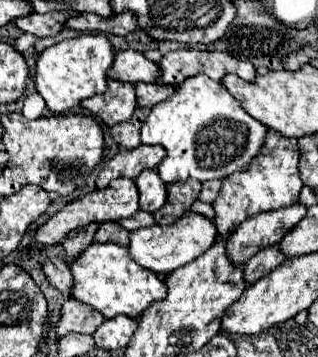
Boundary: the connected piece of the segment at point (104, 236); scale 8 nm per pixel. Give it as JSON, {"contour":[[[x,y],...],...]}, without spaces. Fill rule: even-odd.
{"contour":[[[101,223],[97,233],[95,233],[95,239],[97,243],[117,243],[117,245],[129,245],[129,231],[123,229],[119,223]]]}

